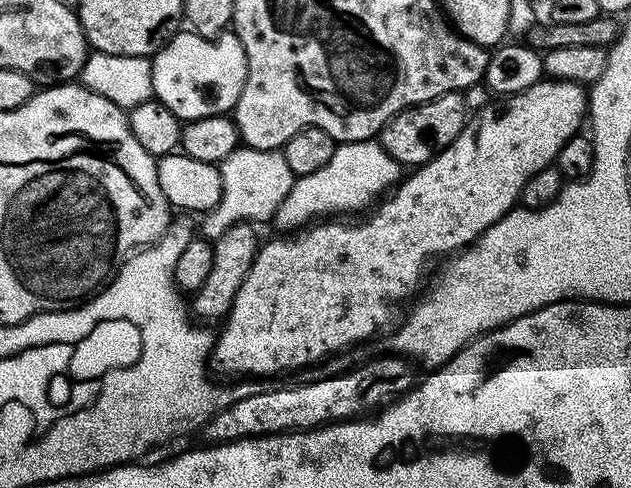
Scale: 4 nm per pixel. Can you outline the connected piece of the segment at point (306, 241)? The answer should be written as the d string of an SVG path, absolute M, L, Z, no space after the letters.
M551 78L539 80L534 86L507 97L503 103L493 102L471 113L462 134L433 160L409 171L412 173L409 176L407 173L371 209L372 216L365 220L328 218L291 234L280 234L269 244L261 243L232 309L223 321L224 329L215 337L211 367L224 376L236 376L232 378L276 376L279 372L308 368L331 352L340 352L351 344L370 339L376 328L384 328L391 322L396 304L411 301L421 291L420 279L439 256L447 257L473 244L494 222L517 207L522 186L526 186L531 176L555 165L558 150L581 131L583 120L585 123L588 97L583 84Z

